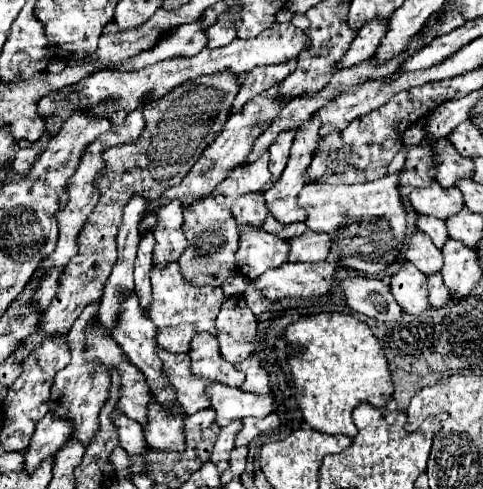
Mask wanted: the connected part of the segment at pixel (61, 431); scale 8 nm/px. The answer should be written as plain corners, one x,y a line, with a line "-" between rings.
50,413
42,417
26,453
26,471
32,473
40,467
44,459
54,457
68,443
68,435
70,427
66,427
66,423
54,419
54,415

